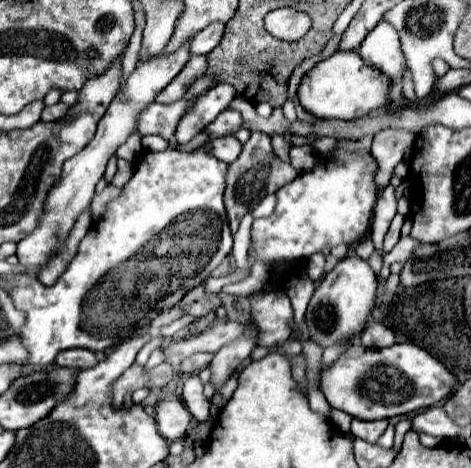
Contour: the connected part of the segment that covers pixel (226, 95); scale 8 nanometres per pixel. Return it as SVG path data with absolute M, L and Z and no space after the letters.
M217 84L195 100L195 106L179 120L175 138L179 144L187 144L193 136L201 132L207 122L211 122L219 112L223 112L235 98L235 88L231 84Z

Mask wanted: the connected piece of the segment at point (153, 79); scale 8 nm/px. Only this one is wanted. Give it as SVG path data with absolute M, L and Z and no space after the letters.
M187 40L175 52L165 54L165 56L157 56L157 58L153 58L149 62L143 62L127 76L125 88L113 98L111 106L107 108L107 112L99 120L93 140L77 156L69 158L63 164L63 174L61 174L59 182L51 188L51 192L47 196L45 212L43 212L43 216L39 220L39 226L35 228L33 234L29 234L27 238L23 238L17 244L17 258L27 268L25 274L37 276L39 266L43 266L49 260L49 256L53 254L53 250L63 242L63 238L69 234L69 230L71 230L73 222L77 220L77 216L91 204L91 198L93 198L93 192L95 192L95 184L103 176L107 160L137 130L139 116L145 112L147 106L151 106L155 102L155 96L183 70L183 66L189 62L189 58L191 58L191 54L189 54L189 40Z

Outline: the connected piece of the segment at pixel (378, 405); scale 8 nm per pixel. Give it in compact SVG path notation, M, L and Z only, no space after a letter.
M355 342L329 368L321 368L321 378L319 378L319 390L323 392L327 404L331 408L347 412L349 416L359 418L359 420L393 418L399 414L425 410L425 408L441 402L445 396L449 396L453 386L455 386L455 378L453 378L451 370L447 370L437 358L433 358L427 350L419 348L413 342L393 344L387 348L379 348L379 350L363 348L363 344Z

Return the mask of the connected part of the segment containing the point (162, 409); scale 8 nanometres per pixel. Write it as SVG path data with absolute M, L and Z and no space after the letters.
M175 392L163 394L161 400L157 402L157 412L155 412L155 422L159 428L159 434L173 442L183 438L189 428L191 428L191 414L187 408L183 408L183 402L175 396Z

